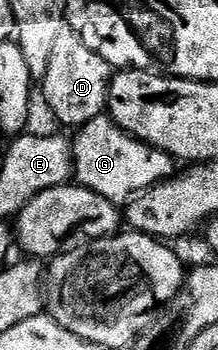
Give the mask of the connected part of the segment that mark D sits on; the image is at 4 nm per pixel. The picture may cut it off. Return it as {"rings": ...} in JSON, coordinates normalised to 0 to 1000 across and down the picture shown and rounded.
{"rings":[[[294,80],[243,123],[243,151],[225,171],[225,194],[188,229],[197,280],[234,311],[234,326],[289,360],[358,366],[408,354],[450,326],[491,314],[491,269],[509,257],[518,191],[390,114],[321,80]]]}

